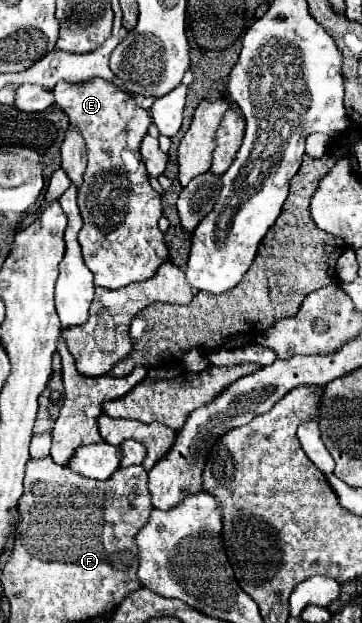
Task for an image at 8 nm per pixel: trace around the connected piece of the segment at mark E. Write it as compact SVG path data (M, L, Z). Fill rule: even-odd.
M93 78L79 84L59 82L53 88L55 102L65 110L69 116L69 124L75 126L83 140L85 140L85 152L87 152L87 170L85 180L79 188L79 210L83 218L83 228L79 232L79 244L83 248L83 258L87 268L95 276L95 286L101 288L123 288L131 282L149 280L157 268L167 262L169 248L163 240L163 232L157 226L157 220L161 218L161 196L151 188L149 176L139 152L139 144L147 134L147 128L151 124L151 116L147 110L135 104L133 96L117 88L113 82L107 82L103 78Z

